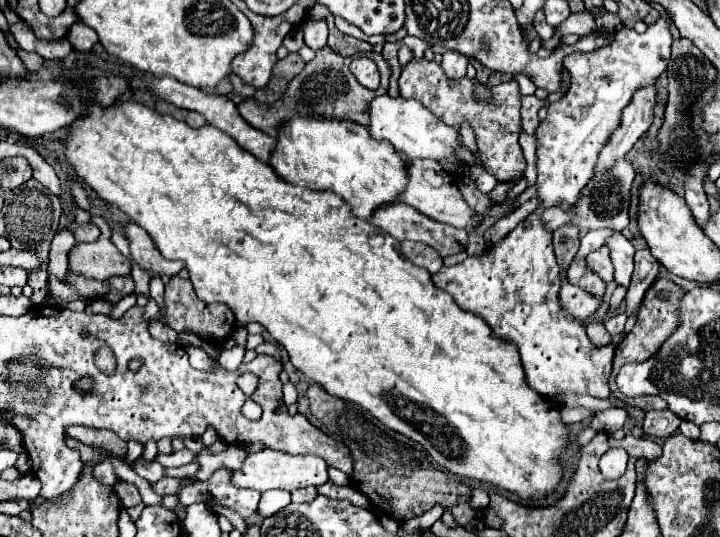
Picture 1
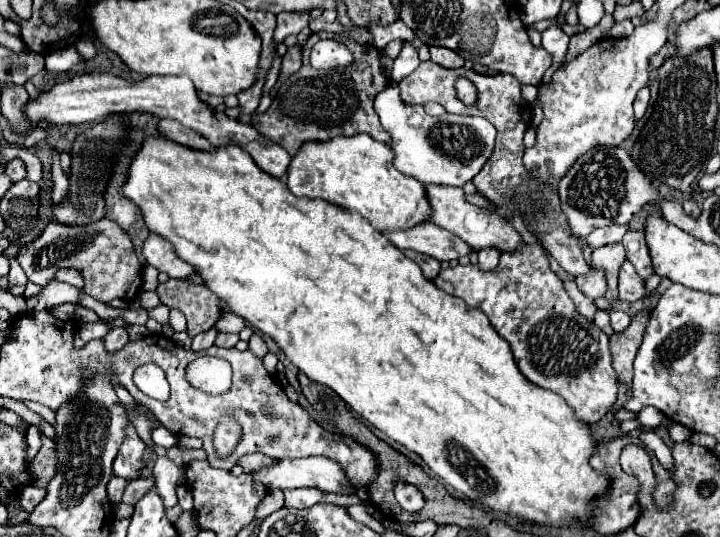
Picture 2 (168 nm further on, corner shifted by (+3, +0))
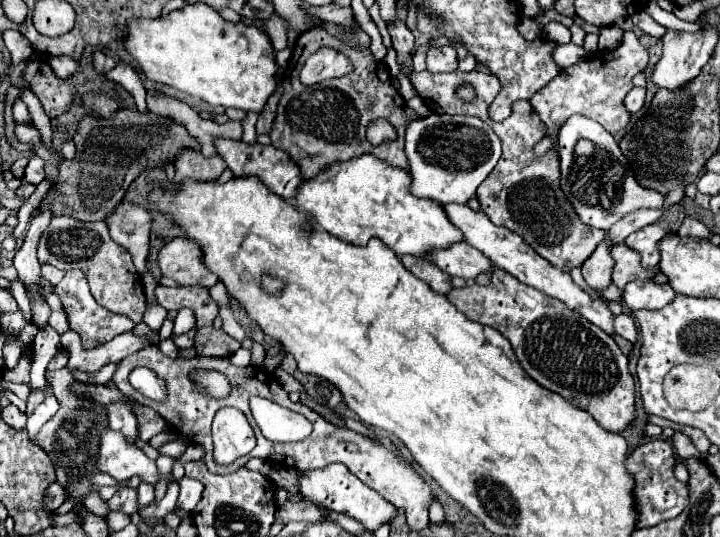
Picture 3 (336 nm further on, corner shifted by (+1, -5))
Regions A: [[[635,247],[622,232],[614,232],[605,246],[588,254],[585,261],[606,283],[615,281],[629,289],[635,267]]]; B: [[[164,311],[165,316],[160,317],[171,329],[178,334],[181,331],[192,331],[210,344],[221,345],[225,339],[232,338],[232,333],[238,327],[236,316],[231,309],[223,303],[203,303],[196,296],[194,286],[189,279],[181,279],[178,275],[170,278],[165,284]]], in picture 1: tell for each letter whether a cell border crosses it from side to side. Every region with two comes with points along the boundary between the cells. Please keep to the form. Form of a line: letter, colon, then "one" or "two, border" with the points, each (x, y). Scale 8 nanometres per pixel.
A: two, border (605, 246), (610, 251), (610, 260), (614, 268), (614, 280)
B: one

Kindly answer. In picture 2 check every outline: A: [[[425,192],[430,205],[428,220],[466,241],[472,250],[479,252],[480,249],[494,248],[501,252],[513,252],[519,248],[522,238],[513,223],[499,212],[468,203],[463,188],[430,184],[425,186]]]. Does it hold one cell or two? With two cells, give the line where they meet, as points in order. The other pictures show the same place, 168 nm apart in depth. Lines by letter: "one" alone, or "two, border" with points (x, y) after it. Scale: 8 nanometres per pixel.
A: one

